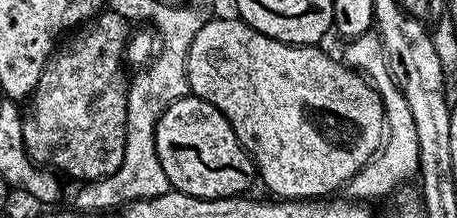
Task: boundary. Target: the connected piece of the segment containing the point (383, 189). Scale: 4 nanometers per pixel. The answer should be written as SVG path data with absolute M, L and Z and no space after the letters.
M377 33L361 34L349 43L344 55L347 66L363 75L367 82L382 97L382 107L386 110L386 137L382 149L373 159L347 183L346 192L351 199L361 202L373 202L390 193L393 195L400 187L407 185L418 173L418 137L416 136L416 120L412 118L412 108L404 98L400 88L390 75L390 66L386 62L386 51Z

